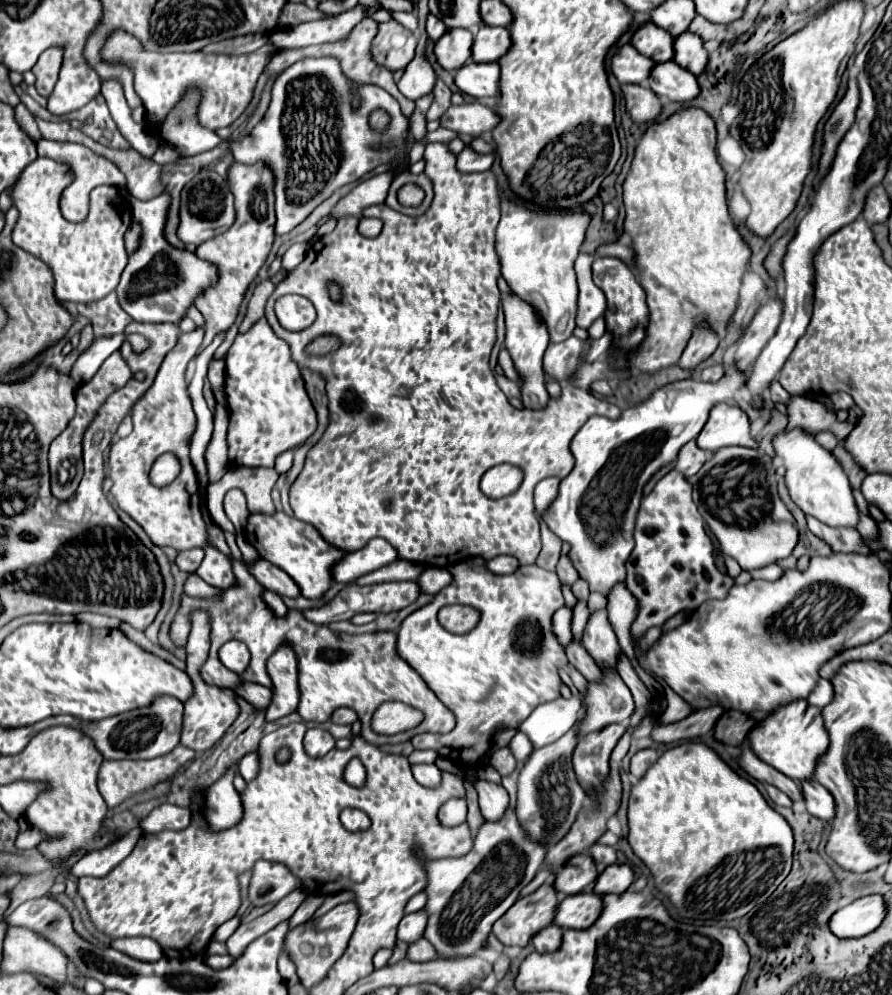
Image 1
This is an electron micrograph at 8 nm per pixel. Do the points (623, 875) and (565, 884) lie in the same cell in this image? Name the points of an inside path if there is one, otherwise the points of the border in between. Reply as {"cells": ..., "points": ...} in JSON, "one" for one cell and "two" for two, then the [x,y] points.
{"cells":"two","points":[[592,888],[595,885],[597,878],[600,878],[600,871]]}

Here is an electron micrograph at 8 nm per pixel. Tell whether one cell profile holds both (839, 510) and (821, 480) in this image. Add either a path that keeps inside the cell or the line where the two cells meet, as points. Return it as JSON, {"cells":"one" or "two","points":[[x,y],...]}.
{"cells":"one","points":[[831,495]]}

